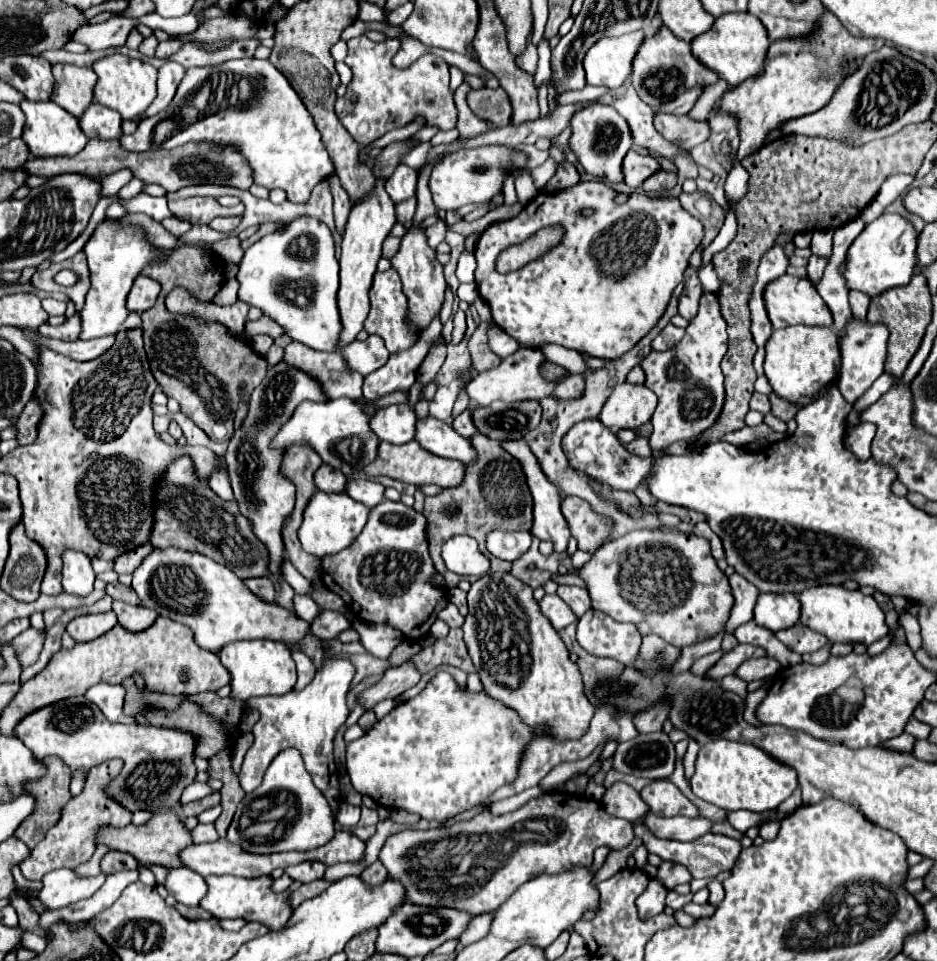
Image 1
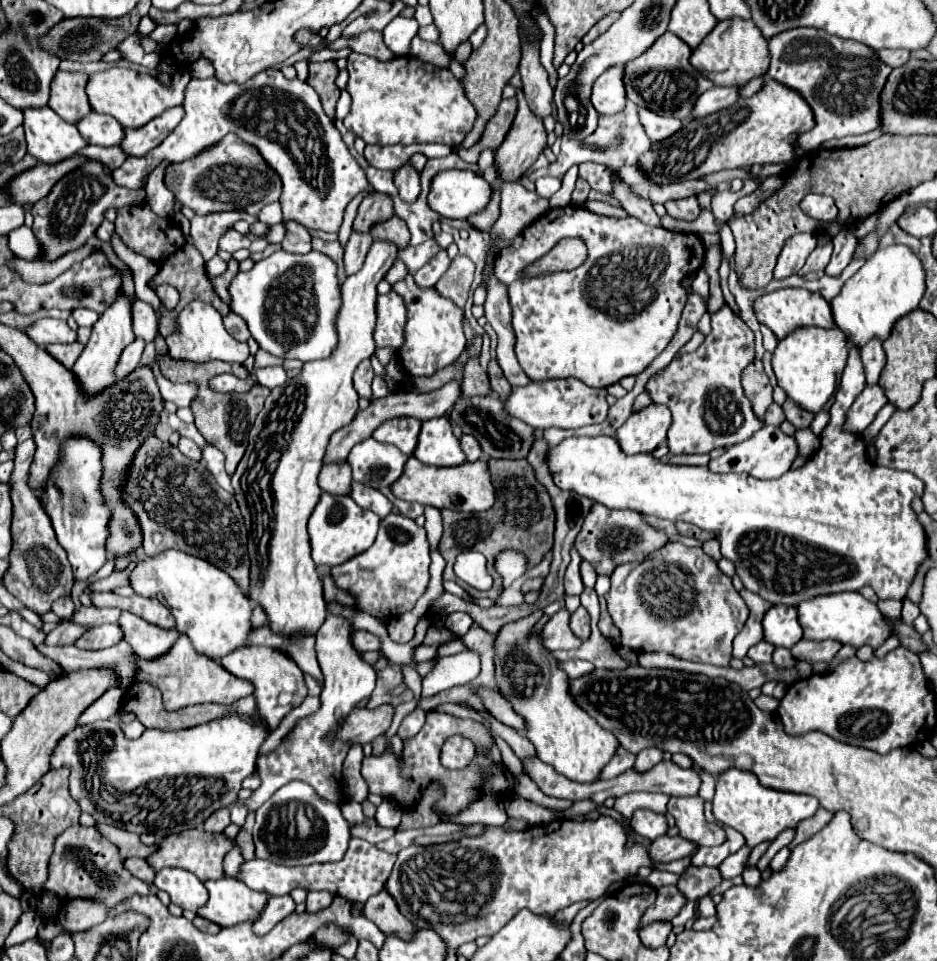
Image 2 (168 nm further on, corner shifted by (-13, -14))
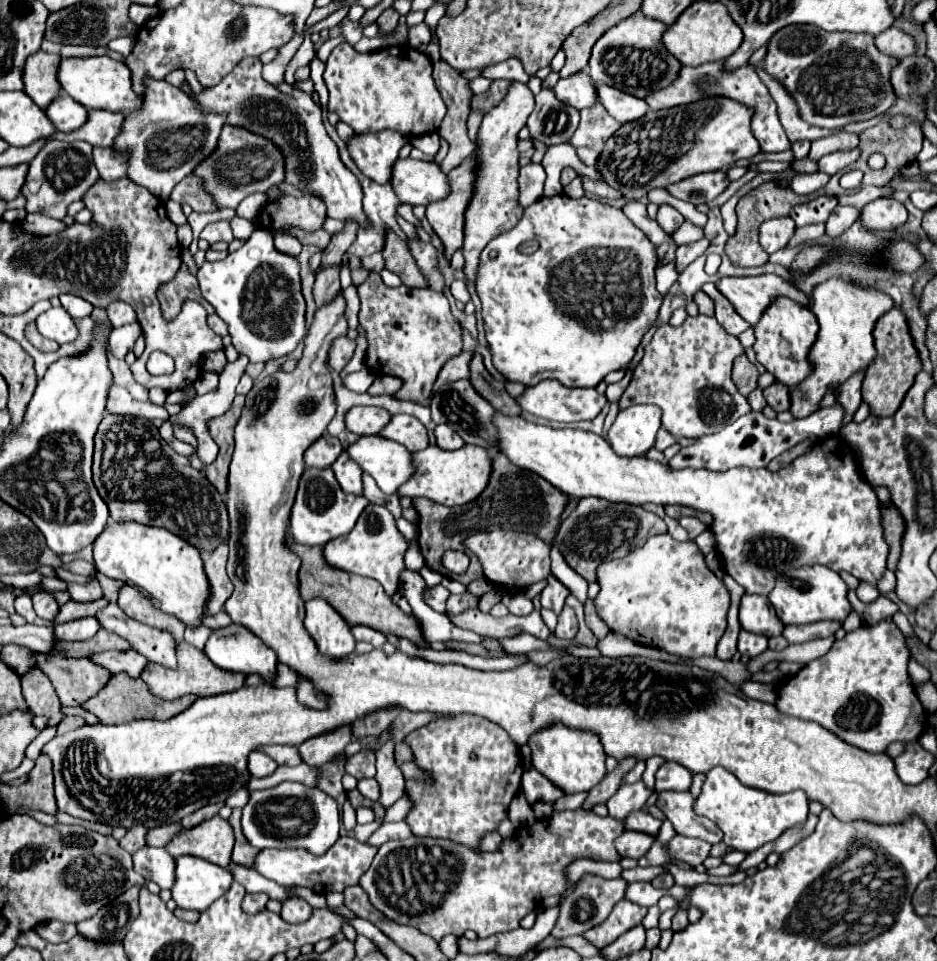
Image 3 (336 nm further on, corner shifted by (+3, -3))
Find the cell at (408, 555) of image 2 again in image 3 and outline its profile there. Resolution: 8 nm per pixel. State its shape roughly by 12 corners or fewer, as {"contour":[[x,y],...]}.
{"contour":[[384,505],[324,545],[332,567],[398,591],[408,543]]}

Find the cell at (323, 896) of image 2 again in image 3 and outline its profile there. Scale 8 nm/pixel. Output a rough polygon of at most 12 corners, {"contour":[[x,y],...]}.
{"contour":[[300,897],[282,905],[280,917],[286,923],[304,923],[312,907]]}

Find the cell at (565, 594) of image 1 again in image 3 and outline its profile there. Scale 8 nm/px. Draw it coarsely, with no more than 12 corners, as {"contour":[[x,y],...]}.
{"contour":[[570,607],[558,615],[556,639],[572,641],[578,619]]}

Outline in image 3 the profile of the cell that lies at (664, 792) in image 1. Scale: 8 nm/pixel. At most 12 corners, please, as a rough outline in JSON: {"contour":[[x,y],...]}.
{"contour":[[662,791],[656,805],[676,833],[720,843],[720,829],[694,813],[690,791]]}

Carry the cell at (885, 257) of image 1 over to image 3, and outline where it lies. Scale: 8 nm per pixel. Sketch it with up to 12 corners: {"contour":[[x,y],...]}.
{"contour":[[852,281],[814,289],[812,373],[790,387],[794,419],[820,409],[876,357],[892,299]]}

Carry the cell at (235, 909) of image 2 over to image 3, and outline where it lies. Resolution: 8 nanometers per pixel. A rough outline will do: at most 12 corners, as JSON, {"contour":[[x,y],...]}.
{"contour":[[176,857],[172,899],[204,911],[230,885],[228,869]]}

